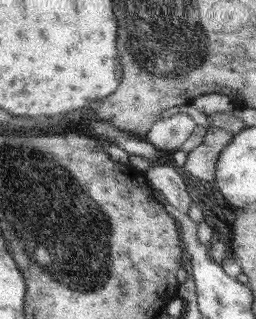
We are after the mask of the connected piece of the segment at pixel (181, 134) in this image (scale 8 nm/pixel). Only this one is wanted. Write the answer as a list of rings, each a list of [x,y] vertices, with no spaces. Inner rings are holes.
[[[177,113],[155,121],[145,140],[165,152],[173,152],[181,148],[195,127],[195,120],[190,115]]]

